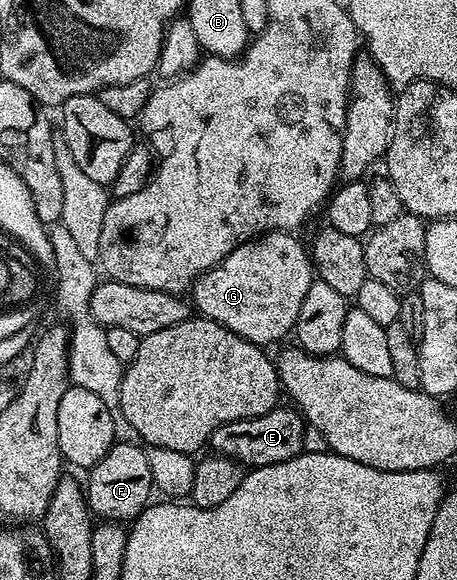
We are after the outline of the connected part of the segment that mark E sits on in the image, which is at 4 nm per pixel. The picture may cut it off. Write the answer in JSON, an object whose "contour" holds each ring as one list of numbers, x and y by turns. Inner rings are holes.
{"contour":[[276,407,270,409,265,415,257,415,253,419,241,419,240,421,225,423,221,427,217,427,217,431,213,431,209,442,210,448,216,454,234,458,243,467,285,463,289,459,293,459,303,452,306,426,298,408,283,408]]}

